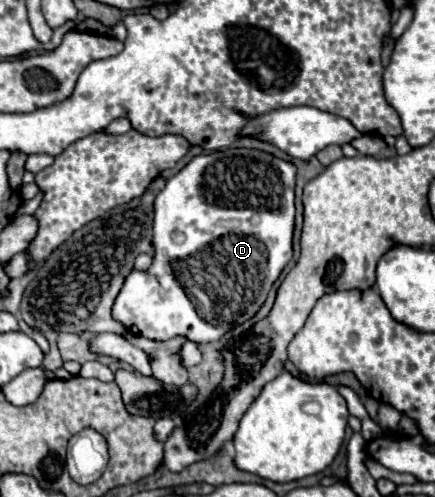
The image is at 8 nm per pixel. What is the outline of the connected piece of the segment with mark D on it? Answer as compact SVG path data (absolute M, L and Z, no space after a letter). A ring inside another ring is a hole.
M228 148L212 154L200 154L192 158L176 176L166 182L166 188L154 200L154 224L152 224L152 246L154 258L152 266L146 272L130 272L124 280L120 294L112 306L112 318L124 324L124 328L136 336L144 336L150 340L170 340L174 336L184 336L196 344L210 344L218 342L228 330L244 324L250 320L266 302L272 284L278 280L284 266L292 260L292 236L294 236L294 178L296 168L290 162L284 162L272 154L250 150L250 148Z

